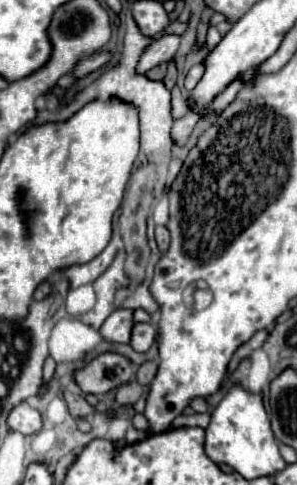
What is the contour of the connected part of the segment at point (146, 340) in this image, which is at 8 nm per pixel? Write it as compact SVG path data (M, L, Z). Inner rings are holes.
M136 323L134 331L132 331L130 345L138 353L146 353L154 341L156 341L156 327L150 325L150 323Z

